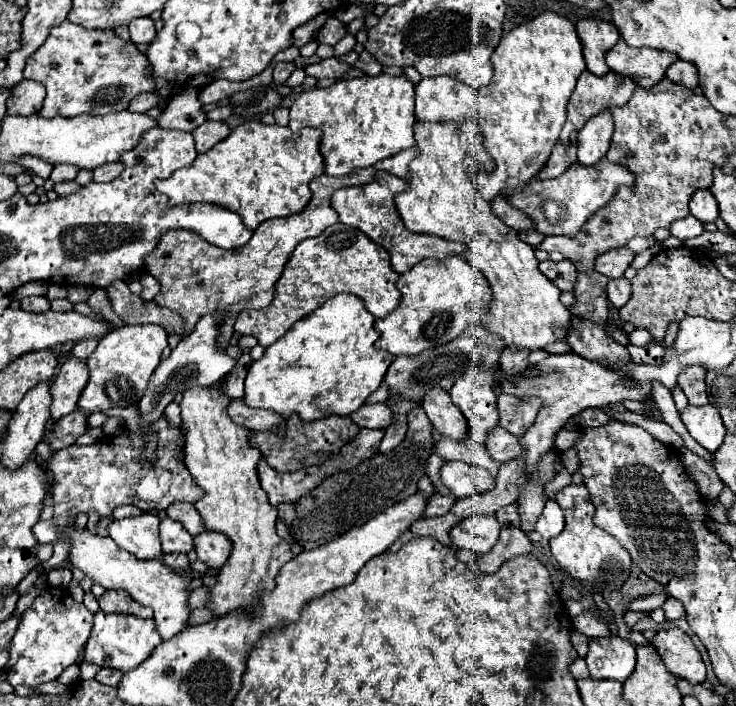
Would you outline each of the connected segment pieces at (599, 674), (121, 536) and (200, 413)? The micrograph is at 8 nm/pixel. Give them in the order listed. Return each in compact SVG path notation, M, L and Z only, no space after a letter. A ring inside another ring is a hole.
M613 634L607 638L593 638L585 662L591 678L623 682L635 670L635 646Z
M143 512L135 518L113 520L109 524L109 536L127 552L141 560L163 556L159 538L159 518L157 514Z
M219 380L213 386L195 386L183 392L181 400L181 428L185 430L185 466L191 472L193 480L205 488L205 496L195 502L195 508L201 512L207 530L223 532L233 540L233 552L227 560L227 564L219 570L217 574L217 584L209 588L211 592L211 602L209 608L215 612L215 616L223 616L225 612L237 610L237 608L247 608L255 602L259 590L271 590L275 584L275 576L281 570L285 562L293 558L289 552L287 542L283 542L277 532L275 532L275 522L277 522L277 508L273 508L259 484L257 478L257 462L261 458L259 448L251 446L251 430L245 426L239 426L231 420L227 414L227 406L231 404L233 398L229 398L223 392L225 380Z

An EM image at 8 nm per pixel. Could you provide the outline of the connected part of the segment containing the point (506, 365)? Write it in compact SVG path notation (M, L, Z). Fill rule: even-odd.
M505 348L501 352L501 372L507 374L507 376L515 376L515 374L521 374L525 364L527 364L527 354L521 354L521 352L515 352L511 348Z

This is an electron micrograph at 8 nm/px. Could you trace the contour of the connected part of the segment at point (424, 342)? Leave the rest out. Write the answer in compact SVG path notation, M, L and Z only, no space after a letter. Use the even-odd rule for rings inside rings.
M463 256L447 260L421 260L407 274L401 274L397 288L403 298L395 312L375 322L379 340L375 348L393 356L417 356L427 348L443 346L459 338L473 322L479 322L491 302L491 288L487 278L475 270Z

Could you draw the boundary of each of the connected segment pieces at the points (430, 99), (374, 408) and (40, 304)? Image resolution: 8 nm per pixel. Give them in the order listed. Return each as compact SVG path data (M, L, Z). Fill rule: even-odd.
M439 76L435 80L421 80L415 86L415 116L421 122L455 122L463 124L467 120L473 120L477 114L477 96L473 88L467 88L467 84L459 84L457 80L451 80L449 76Z
M363 404L363 408L351 414L351 420L355 420L361 428L385 430L395 422L395 416L387 404Z
M29 296L29 298L21 300L21 308L25 312L47 312L49 300L45 296Z

